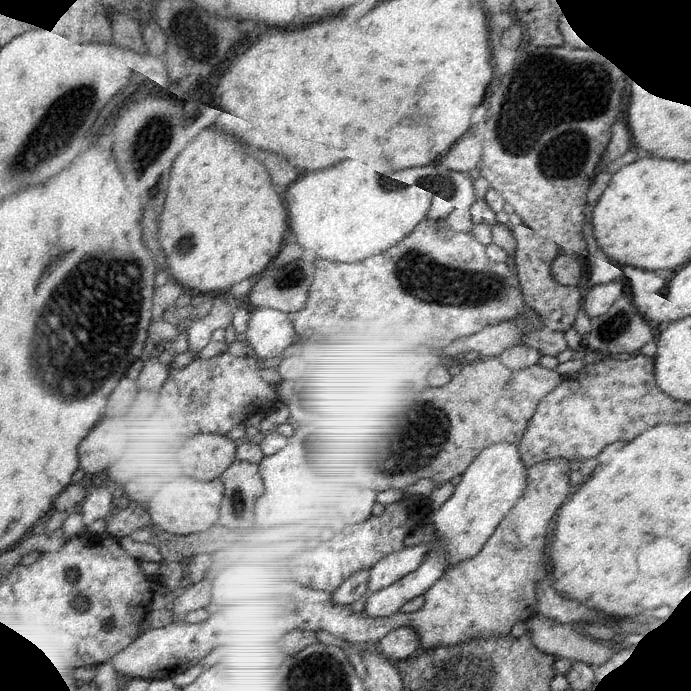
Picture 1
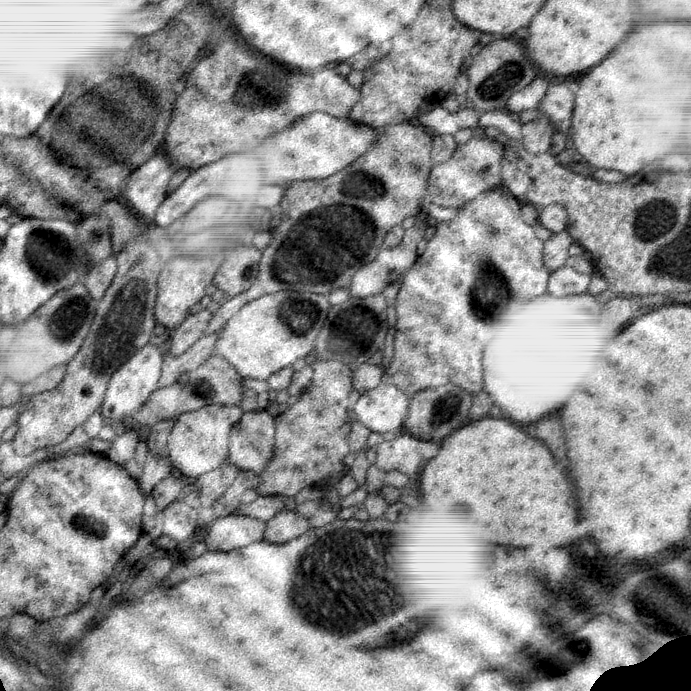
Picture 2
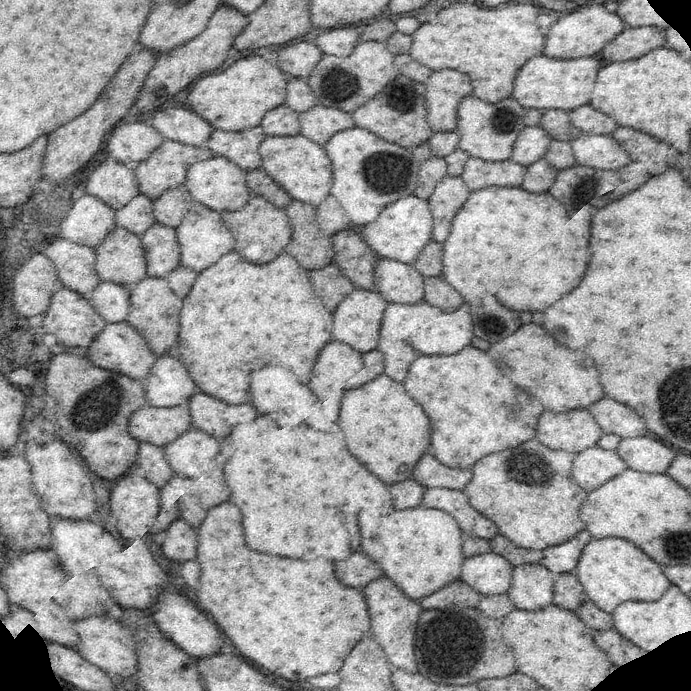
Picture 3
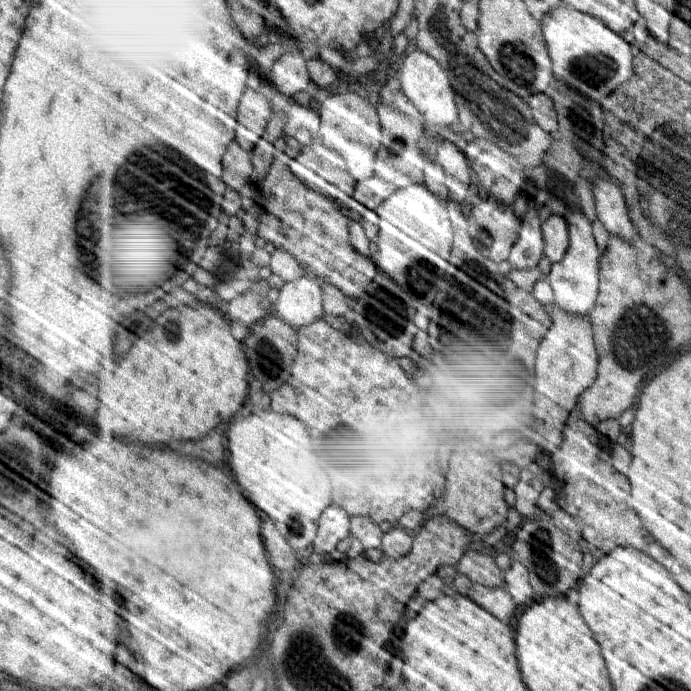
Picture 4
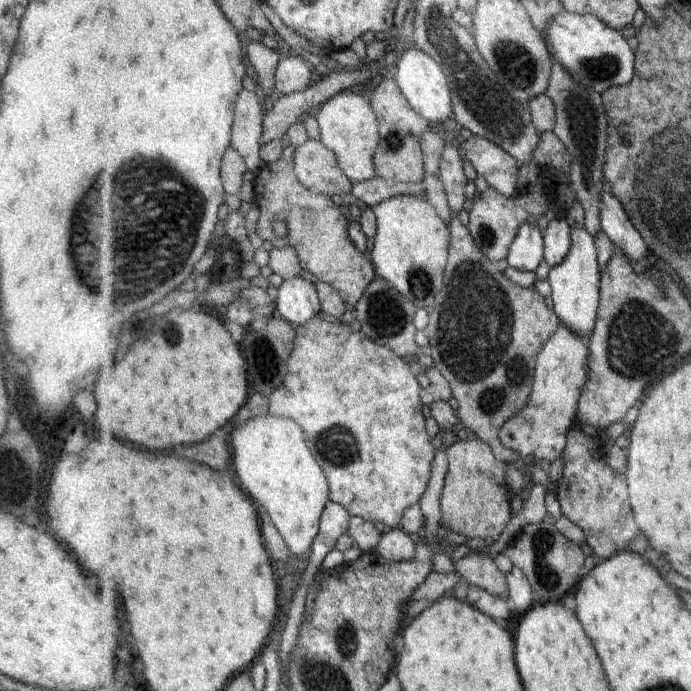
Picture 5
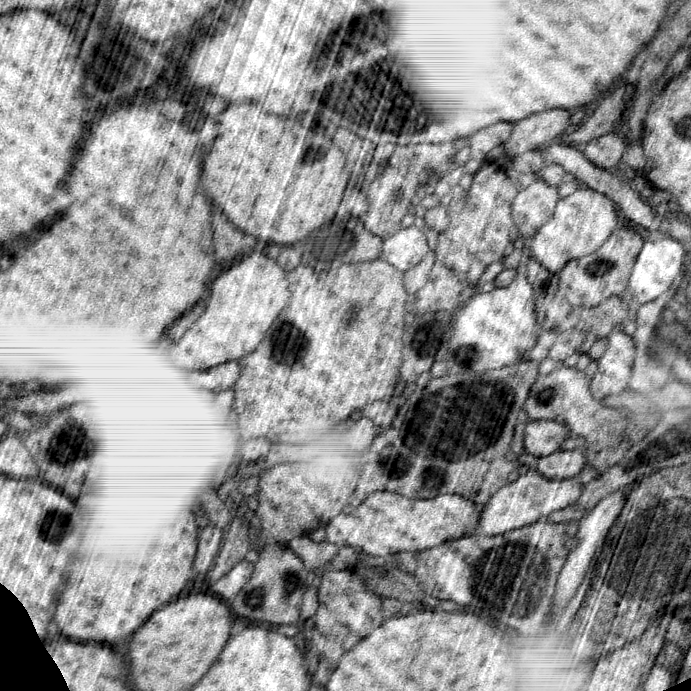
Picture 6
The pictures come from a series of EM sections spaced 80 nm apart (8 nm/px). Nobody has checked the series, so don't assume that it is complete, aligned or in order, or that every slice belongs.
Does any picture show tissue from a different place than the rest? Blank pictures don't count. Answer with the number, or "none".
3

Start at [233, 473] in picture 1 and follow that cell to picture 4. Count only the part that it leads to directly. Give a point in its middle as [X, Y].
[401, 162]

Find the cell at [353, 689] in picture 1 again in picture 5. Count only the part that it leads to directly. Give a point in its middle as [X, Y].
[600, 57]

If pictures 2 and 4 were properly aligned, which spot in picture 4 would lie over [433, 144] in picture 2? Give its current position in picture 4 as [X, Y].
[516, 466]

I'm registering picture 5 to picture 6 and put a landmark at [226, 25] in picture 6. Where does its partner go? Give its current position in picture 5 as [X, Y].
[17, 365]

